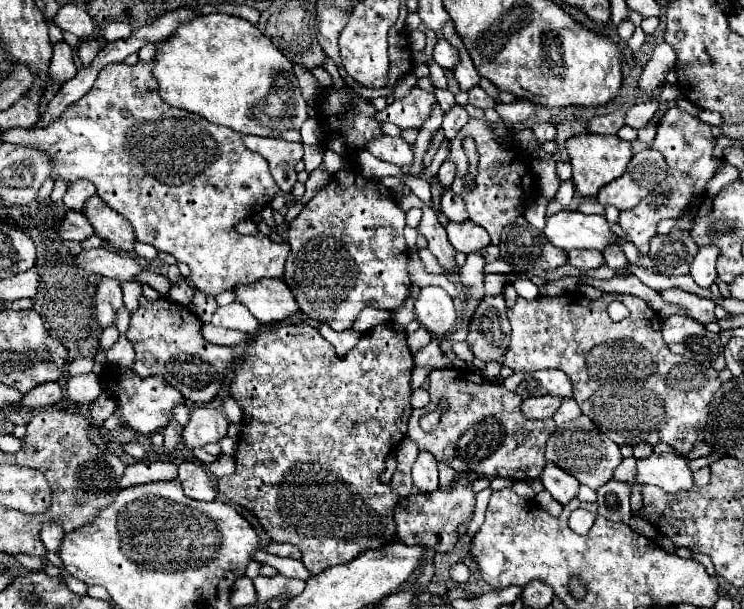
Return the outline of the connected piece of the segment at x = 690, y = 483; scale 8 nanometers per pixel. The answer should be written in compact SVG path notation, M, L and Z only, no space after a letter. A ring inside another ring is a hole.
M651 453L637 461L637 481L643 485L657 485L669 493L689 491L695 487L689 459L679 453Z

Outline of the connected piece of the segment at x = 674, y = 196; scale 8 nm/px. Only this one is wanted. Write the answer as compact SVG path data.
M673 107L665 113L665 117L657 125L657 135L651 143L651 149L659 151L665 157L667 163L667 177L659 187L641 199L637 207L631 211L621 211L619 225L629 235L629 239L635 243L639 251L649 253L649 241L657 235L657 223L661 219L679 219L685 211L689 211L695 205L701 205L707 197L707 181L717 173L717 169L723 165L723 159L717 159L713 155L715 137L711 133L711 125L703 123L701 119L683 113L681 109Z

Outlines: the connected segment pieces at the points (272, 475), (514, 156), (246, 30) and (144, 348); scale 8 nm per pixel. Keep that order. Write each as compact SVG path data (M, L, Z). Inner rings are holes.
M387 323L375 327L377 331L369 329L361 335L359 343L347 353L347 355L337 355L335 347L321 337L317 329L311 325L277 325L271 329L261 331L243 351L241 355L241 367L235 369L235 377L231 383L231 395L239 403L239 407L245 413L245 423L243 423L243 435L239 437L239 449L235 455L235 473L229 477L219 479L219 493L223 493L229 501L239 503L247 509L251 509L261 525L267 529L267 535L273 541L279 543L291 543L301 549L303 553L303 563L311 573L321 573L327 567L335 563L345 563L349 559L355 559L361 551L369 547L381 547L381 543L389 543L389 539L395 539L395 523L393 523L393 509L399 503L397 495L391 491L389 485L383 485L379 481L379 475L385 471L385 457L405 439L407 431L407 419L411 415L411 371L415 367L413 355L407 347L405 341L405 329Z
M469 117L467 125L459 131L459 135L449 141L447 159L453 161L455 167L457 167L455 183L451 185L453 193L457 193L465 201L465 207L469 211L469 219L473 223L485 227L485 231L491 237L491 243L499 245L499 235L501 235L503 227L513 223L513 219L517 219L517 217L521 217L525 213L527 201L531 201L531 197L535 193L537 177L533 173L533 165L531 165L529 155L517 151L515 147L509 147L507 143L497 141L495 131L493 131L489 121ZM461 135L471 135L475 139L477 151L479 151L479 173L477 173L473 191L467 191L465 185L463 185L465 173L467 173L467 157L465 157L465 151L461 147Z
M225 13L201 15L191 23L183 23L175 35L163 41L163 45L159 43L155 59L157 63L153 67L153 75L159 81L161 99L169 105L197 113L207 121L235 129L241 135L301 141L299 127L309 119L309 113L293 73L293 65L253 23Z
M163 297L157 301L139 299L139 309L131 315L127 339L137 353L133 371L141 375L141 379L161 375L171 387L179 389L185 399L195 403L211 403L219 395L227 369L235 363L235 351L231 347L205 341L199 317L189 319L187 307Z

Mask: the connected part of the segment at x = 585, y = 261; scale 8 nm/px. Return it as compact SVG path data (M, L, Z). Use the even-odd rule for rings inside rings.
M569 251L567 263L577 267L579 271L587 271L587 269L597 269L599 265L603 265L605 259L601 251Z

